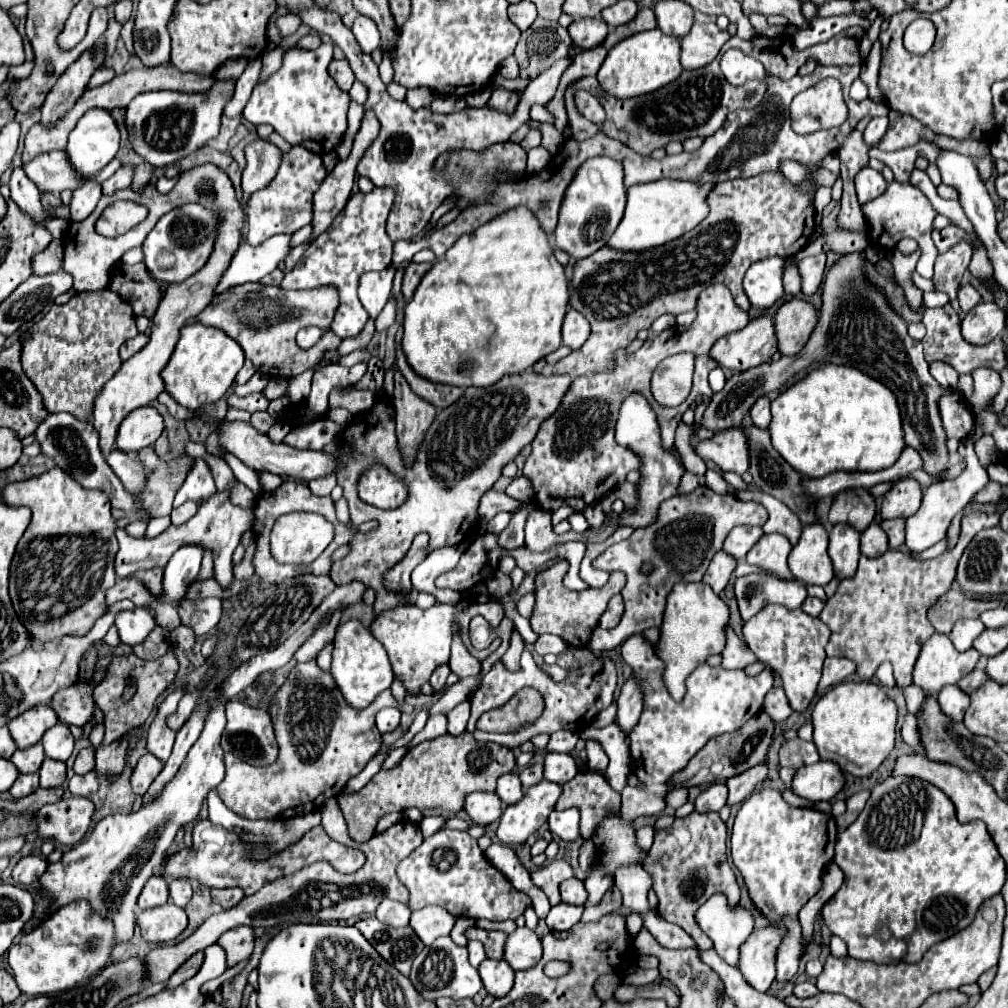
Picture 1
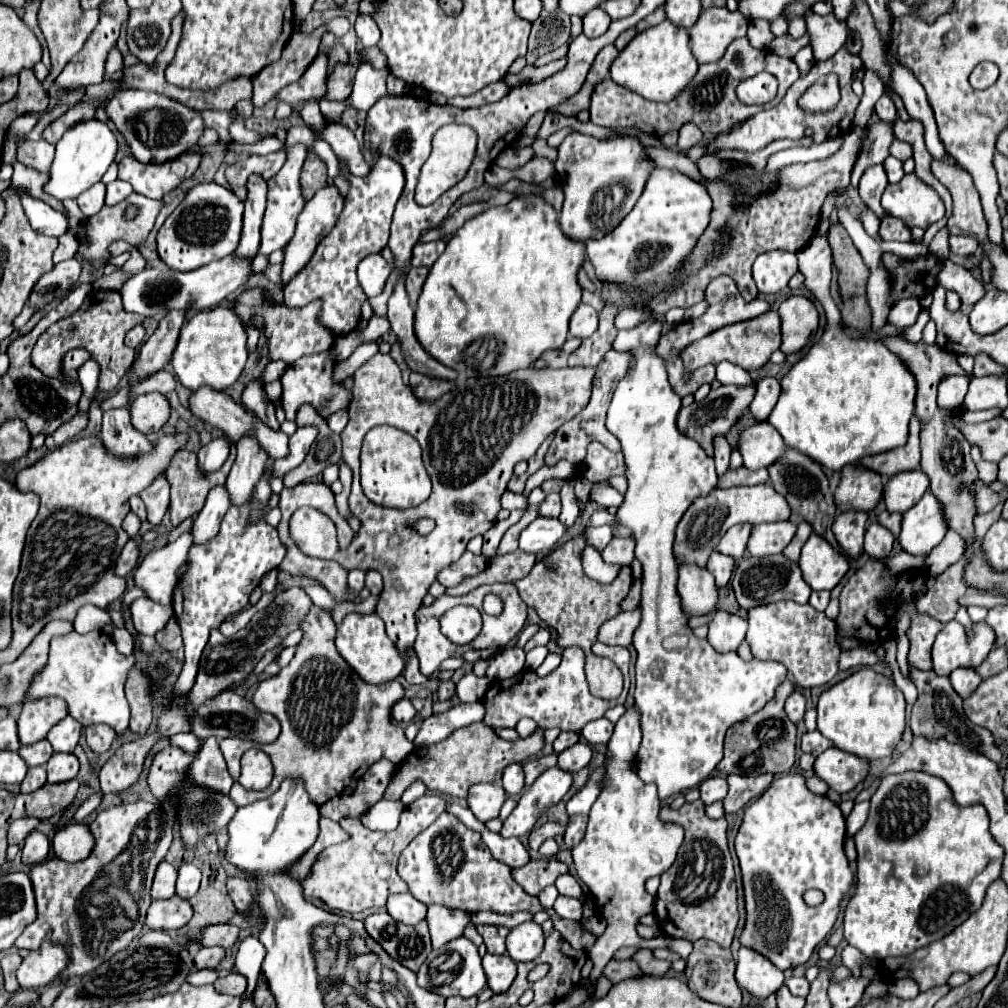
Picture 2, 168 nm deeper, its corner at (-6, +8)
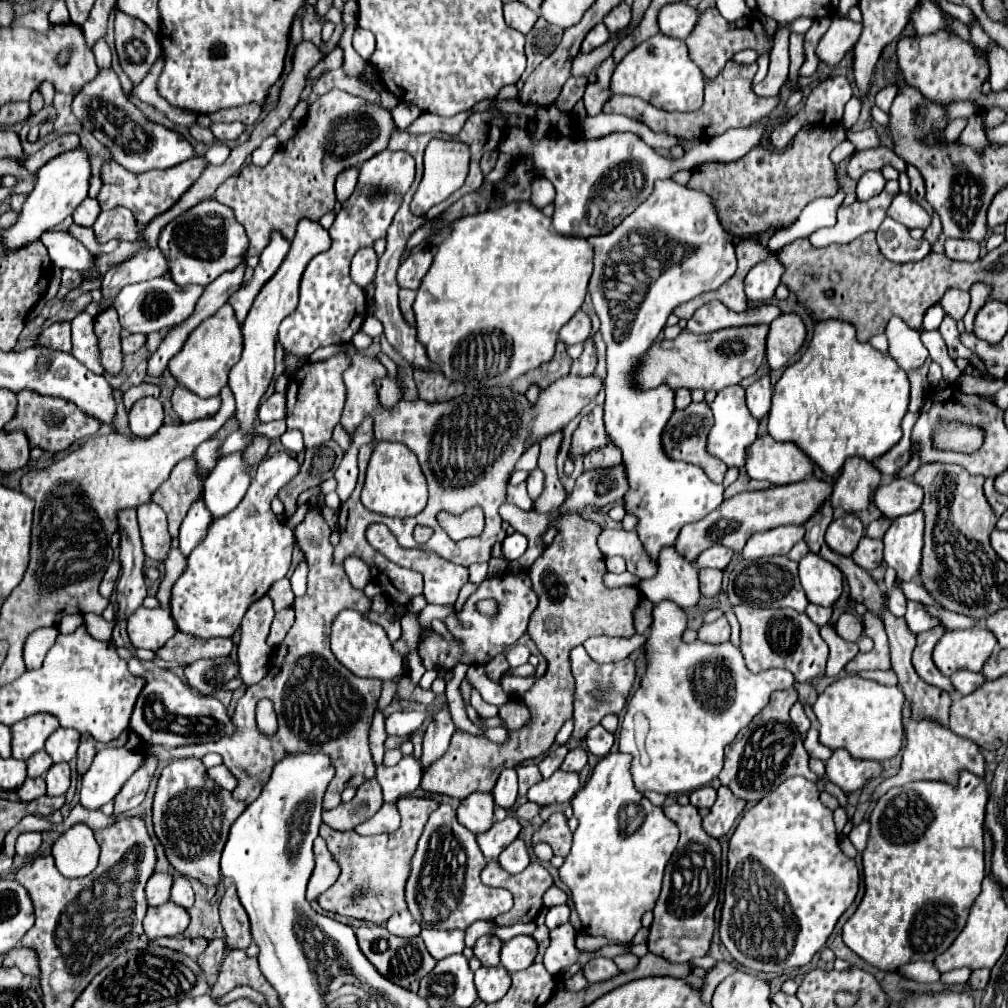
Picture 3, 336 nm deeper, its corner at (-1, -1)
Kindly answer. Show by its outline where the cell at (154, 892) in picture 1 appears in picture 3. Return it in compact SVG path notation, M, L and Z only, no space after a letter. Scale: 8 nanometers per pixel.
M152 874L146 884L146 900L148 906L162 906L170 900L172 876L170 874Z

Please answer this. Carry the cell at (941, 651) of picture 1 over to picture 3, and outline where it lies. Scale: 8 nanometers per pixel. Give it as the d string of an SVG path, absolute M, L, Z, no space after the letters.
M976 626L970 630L946 630L934 646L934 664L944 676L958 670L980 672L994 648L996 638L986 628Z

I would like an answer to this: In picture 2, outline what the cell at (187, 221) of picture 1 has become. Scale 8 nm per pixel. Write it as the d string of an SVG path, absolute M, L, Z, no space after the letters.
M205 181L189 189L185 199L167 217L157 233L157 249L161 259L177 271L193 271L211 261L219 261L231 255L241 237L243 227L243 201L233 197L233 191L215 183Z

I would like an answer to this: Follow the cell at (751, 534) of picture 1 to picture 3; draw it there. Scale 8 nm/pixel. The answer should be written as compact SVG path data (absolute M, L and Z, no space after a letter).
M712 546L698 556L696 564L700 568L720 568L720 570L724 570L730 564L732 556L734 556L734 550L728 550L726 546Z

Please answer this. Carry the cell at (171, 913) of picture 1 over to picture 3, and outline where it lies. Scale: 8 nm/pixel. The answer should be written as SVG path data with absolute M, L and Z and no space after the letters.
M166 902L158 908L148 908L144 918L144 932L150 940L162 938L162 936L180 936L190 924L188 912L174 904Z

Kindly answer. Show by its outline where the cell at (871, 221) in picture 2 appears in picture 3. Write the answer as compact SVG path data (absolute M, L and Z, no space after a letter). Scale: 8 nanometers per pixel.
M888 180L884 190L866 200L854 202L846 208L838 208L838 222L832 228L820 228L808 236L814 248L824 248L828 244L848 244L856 240L860 234L878 230L882 220L886 218L886 208L890 206L892 198L898 194L898 180Z

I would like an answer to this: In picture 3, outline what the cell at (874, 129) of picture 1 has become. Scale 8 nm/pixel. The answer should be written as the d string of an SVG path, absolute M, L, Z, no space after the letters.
M884 86L884 88L876 94L876 106L888 114L888 110L890 110L892 100L896 98L896 94L898 94L898 86Z

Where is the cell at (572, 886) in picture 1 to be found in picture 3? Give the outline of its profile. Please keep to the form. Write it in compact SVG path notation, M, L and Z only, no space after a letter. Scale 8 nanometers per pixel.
M558 886L548 888L548 890L546 890L546 894L544 894L544 906L546 906L546 908L558 906L558 904L566 904L566 900L568 900L566 892L564 892L564 890L560 890Z

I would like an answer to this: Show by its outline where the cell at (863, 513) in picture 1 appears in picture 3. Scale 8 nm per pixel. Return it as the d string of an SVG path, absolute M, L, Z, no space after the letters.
M848 458L832 488L832 508L840 506L848 514L866 510L878 484L880 472L870 462L866 462L864 458Z

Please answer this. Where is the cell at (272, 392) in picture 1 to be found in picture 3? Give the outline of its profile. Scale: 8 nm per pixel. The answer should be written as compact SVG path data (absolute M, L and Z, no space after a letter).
M334 354L322 362L308 362L290 374L286 392L286 424L288 428L302 432L306 446L322 446L332 438L332 430L340 422L346 402L346 388L342 382L342 372L346 368L346 356Z

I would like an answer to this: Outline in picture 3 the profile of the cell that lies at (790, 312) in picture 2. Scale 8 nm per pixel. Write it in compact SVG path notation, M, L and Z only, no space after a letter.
M780 314L776 322L770 324L770 334L766 342L766 362L772 370L778 370L798 354L806 340L806 326L800 314Z

